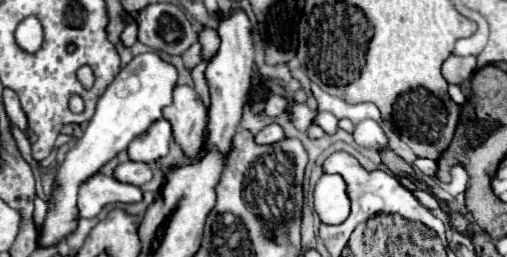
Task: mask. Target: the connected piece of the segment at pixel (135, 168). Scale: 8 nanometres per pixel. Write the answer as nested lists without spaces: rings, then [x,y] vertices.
[[[127,161],[127,163],[121,163],[117,169],[115,169],[115,179],[121,181],[121,183],[131,183],[131,185],[143,185],[147,183],[149,179],[153,177],[151,169],[147,163],[135,163],[135,161]]]

